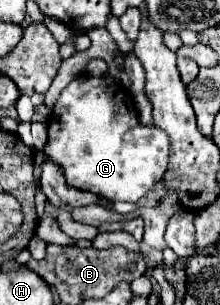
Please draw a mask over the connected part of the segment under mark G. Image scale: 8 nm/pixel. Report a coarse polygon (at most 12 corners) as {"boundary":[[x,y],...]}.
{"boundary":[[109,76],[61,92],[43,148],[69,186],[137,202],[169,138]]}

